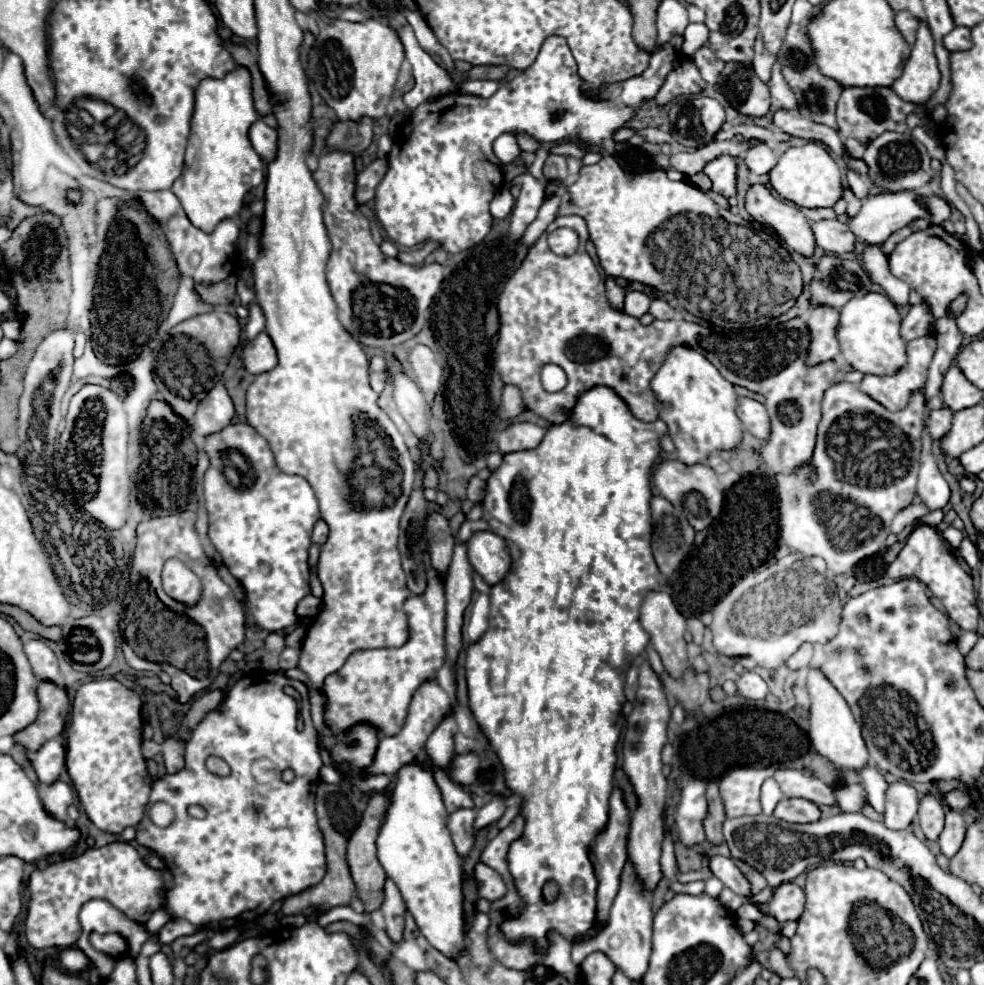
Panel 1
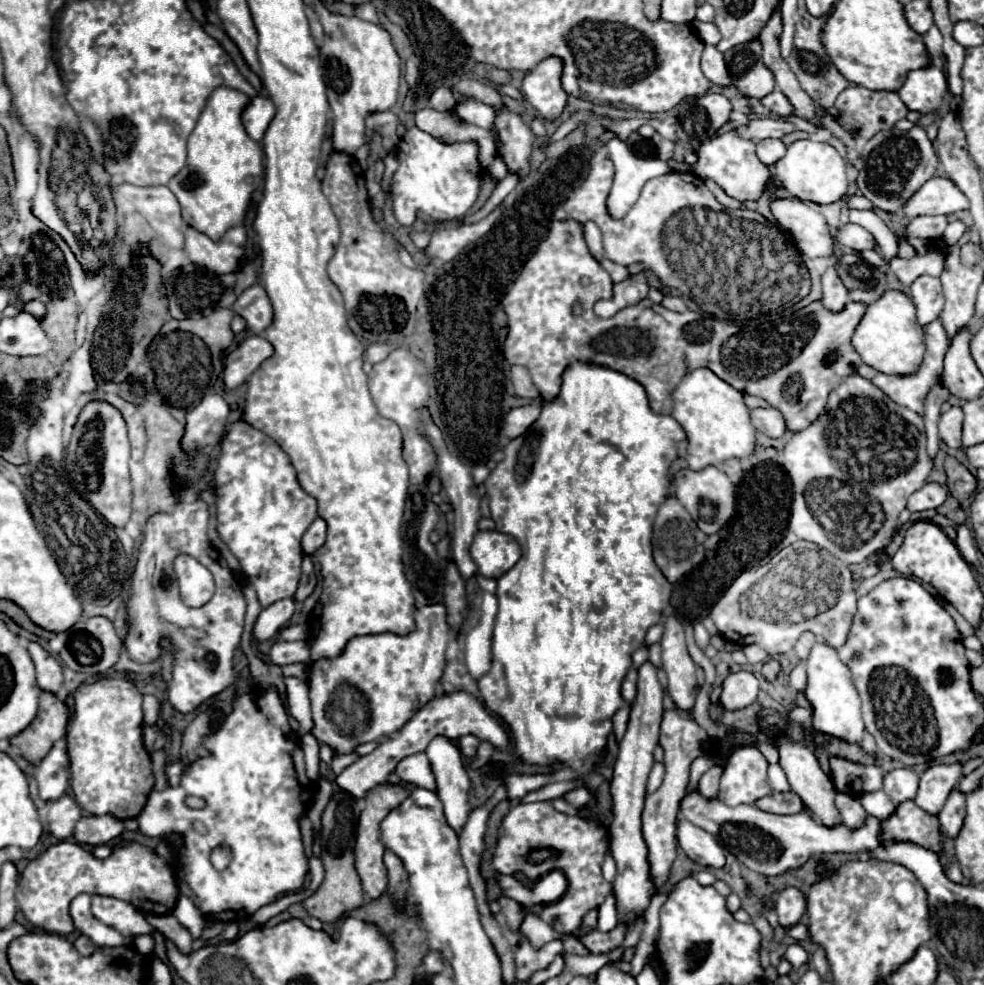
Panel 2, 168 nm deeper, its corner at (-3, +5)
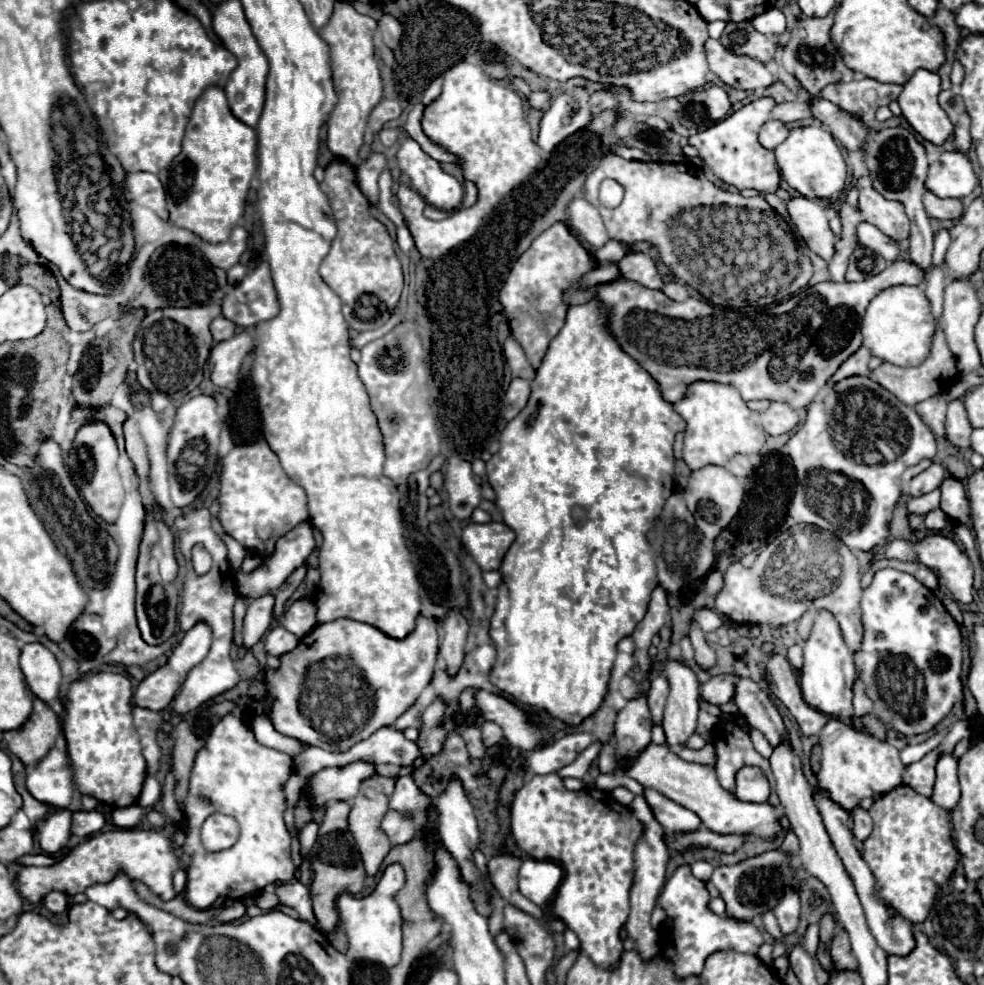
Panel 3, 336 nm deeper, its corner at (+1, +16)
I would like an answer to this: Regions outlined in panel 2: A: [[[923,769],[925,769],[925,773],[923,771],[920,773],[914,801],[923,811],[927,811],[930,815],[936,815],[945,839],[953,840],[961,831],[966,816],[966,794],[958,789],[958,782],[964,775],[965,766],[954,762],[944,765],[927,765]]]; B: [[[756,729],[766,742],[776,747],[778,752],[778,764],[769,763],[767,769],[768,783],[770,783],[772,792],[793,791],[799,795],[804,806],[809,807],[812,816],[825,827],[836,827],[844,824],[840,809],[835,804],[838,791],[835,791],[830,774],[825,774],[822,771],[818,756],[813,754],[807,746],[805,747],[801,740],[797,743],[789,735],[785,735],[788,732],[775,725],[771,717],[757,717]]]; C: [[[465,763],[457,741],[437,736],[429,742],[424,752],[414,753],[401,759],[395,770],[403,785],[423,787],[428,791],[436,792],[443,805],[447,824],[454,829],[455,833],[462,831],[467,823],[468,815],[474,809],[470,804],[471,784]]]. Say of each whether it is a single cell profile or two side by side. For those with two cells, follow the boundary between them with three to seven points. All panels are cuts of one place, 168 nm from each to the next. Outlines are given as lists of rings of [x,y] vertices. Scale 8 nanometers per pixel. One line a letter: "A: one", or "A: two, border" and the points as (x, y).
A: two, border (957, 786), (949, 792), (936, 816)
B: two, border (778, 763), (785, 776), (790, 789)
C: two, border (424, 752), (432, 770), (436, 792)

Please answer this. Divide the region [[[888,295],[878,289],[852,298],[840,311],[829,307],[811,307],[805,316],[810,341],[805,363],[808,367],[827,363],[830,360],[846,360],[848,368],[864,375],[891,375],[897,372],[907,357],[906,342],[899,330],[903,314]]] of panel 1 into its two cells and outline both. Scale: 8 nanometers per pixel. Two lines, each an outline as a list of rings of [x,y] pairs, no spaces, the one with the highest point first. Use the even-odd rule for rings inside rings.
[[[878,289],[848,301],[839,311],[835,332],[840,360],[844,358],[850,364],[848,368],[864,375],[891,375],[902,368],[907,361],[906,342],[899,333],[903,314],[898,312],[901,312],[900,308]]]
[[[811,307],[805,316],[810,341],[805,363],[808,367],[840,360],[840,347],[835,338],[839,311],[829,307]]]

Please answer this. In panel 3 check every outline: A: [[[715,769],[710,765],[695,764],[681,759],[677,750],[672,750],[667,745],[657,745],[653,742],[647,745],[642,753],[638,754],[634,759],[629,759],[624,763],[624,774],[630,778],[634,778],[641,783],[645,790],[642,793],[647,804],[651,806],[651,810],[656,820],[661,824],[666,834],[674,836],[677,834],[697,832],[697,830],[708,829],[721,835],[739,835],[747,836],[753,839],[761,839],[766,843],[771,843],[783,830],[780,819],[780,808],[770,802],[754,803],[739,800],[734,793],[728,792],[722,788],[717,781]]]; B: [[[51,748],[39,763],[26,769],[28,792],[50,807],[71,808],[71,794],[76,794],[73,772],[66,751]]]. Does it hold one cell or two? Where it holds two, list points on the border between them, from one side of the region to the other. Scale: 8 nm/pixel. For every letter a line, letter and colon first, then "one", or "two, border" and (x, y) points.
A: two, border (645, 789), (647, 787), (655, 789), (690, 809), (699, 818), (702, 826)
B: one

